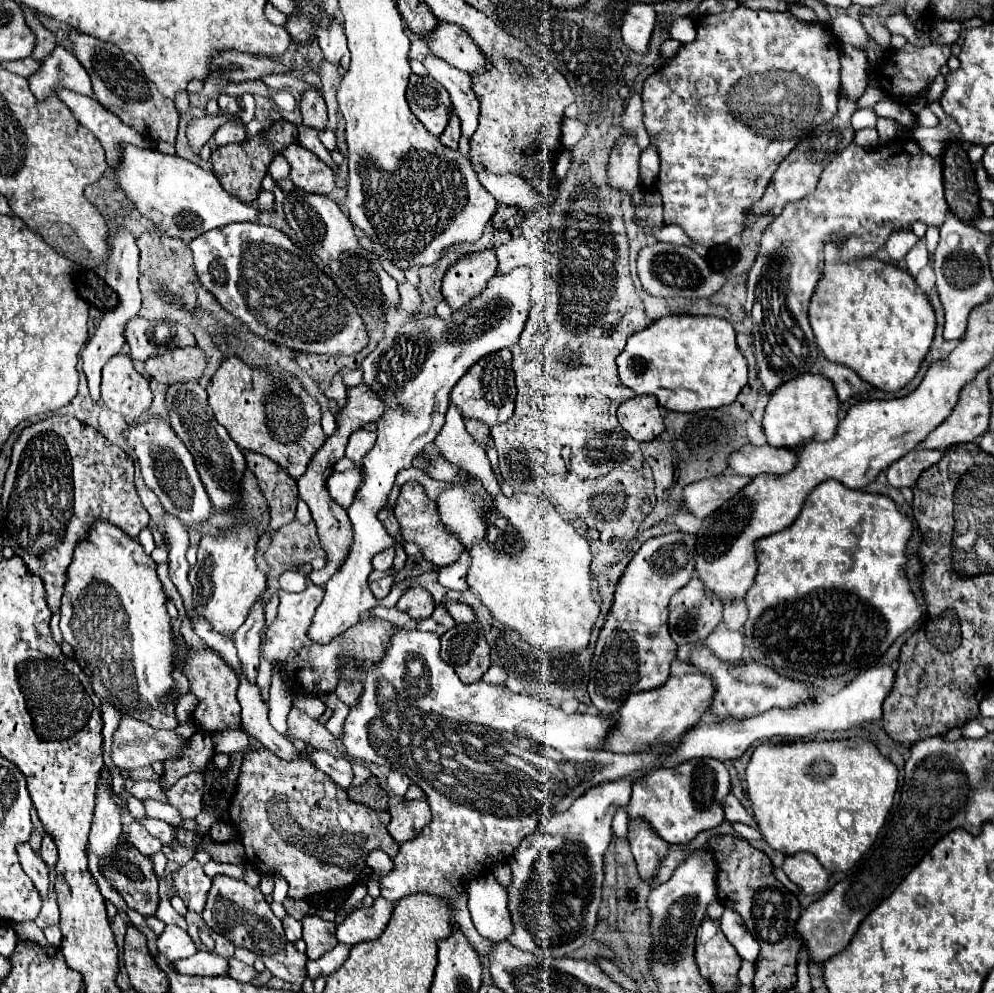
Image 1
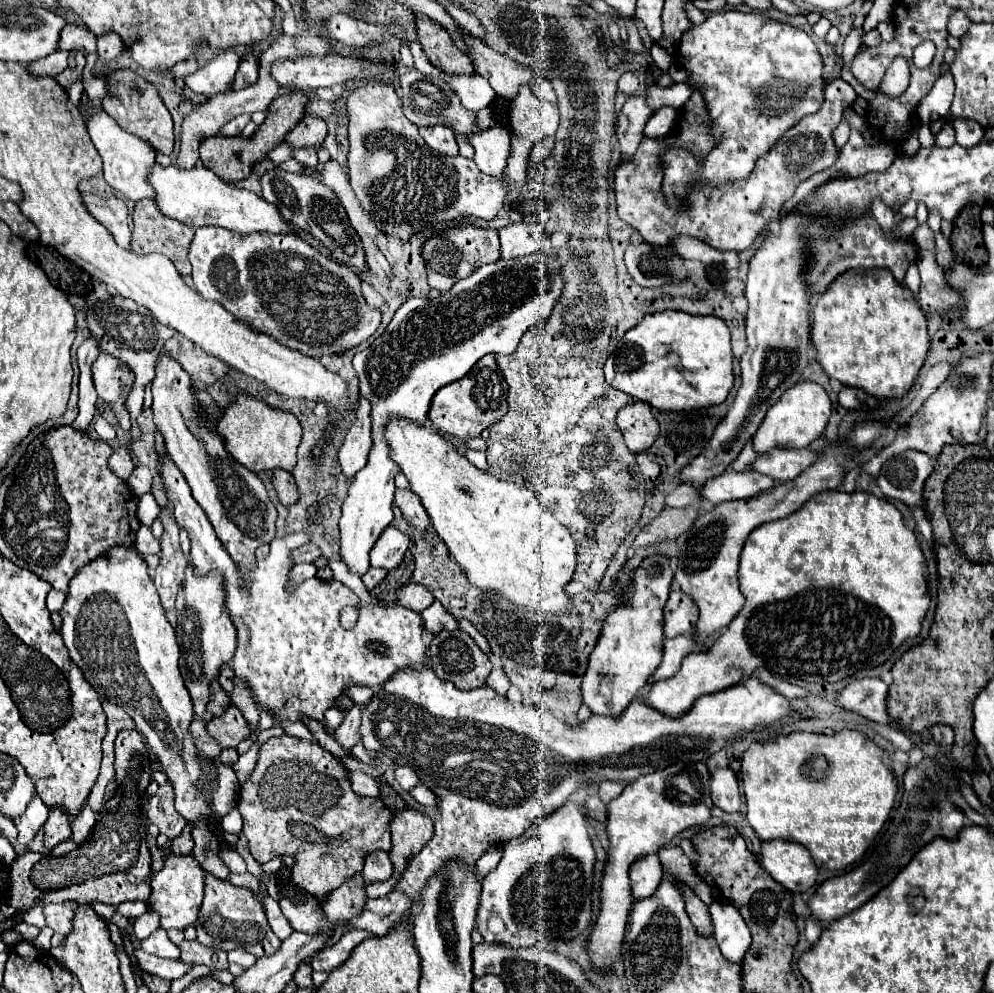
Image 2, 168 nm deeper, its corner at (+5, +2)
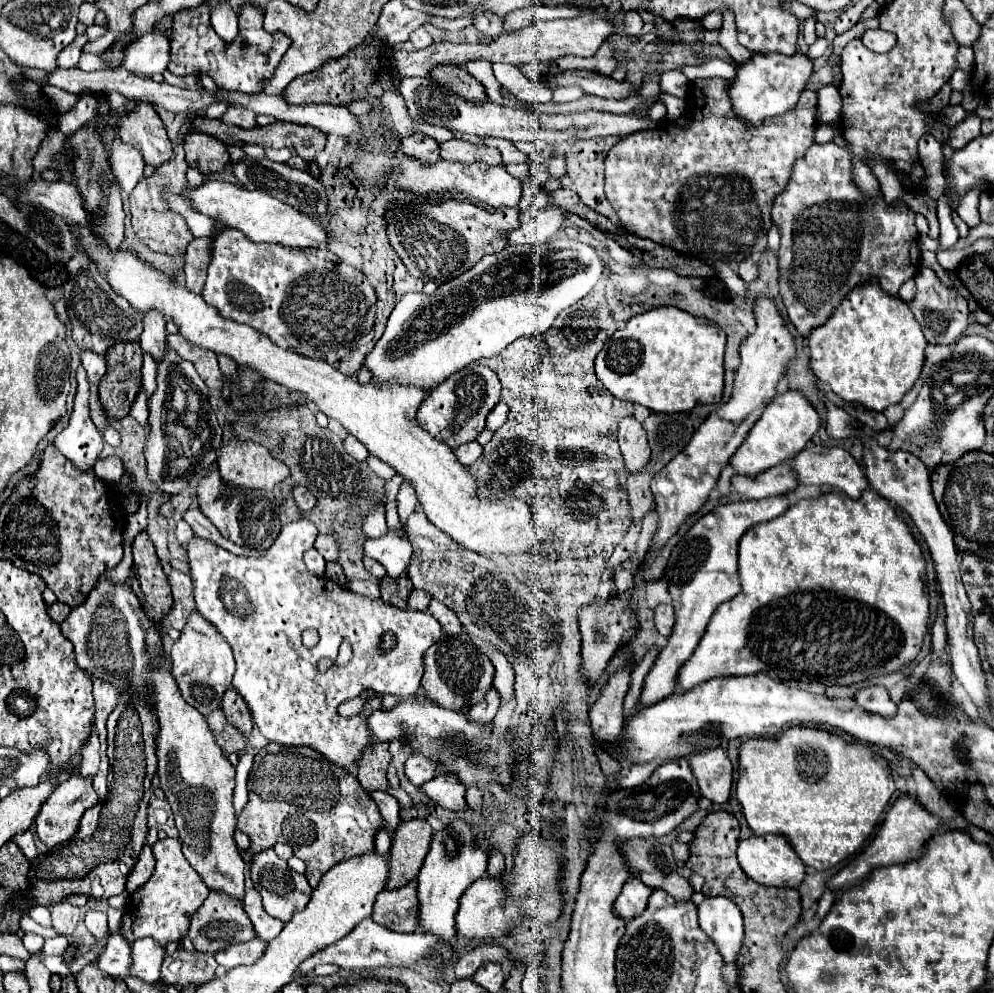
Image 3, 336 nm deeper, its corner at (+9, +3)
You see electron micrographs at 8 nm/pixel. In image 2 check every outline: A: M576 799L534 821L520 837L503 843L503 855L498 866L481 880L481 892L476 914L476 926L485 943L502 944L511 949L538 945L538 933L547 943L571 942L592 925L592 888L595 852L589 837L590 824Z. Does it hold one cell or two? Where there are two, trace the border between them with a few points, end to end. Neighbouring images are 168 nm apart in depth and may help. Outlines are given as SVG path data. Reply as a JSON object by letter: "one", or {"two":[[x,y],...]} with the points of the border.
{"A":"one"}

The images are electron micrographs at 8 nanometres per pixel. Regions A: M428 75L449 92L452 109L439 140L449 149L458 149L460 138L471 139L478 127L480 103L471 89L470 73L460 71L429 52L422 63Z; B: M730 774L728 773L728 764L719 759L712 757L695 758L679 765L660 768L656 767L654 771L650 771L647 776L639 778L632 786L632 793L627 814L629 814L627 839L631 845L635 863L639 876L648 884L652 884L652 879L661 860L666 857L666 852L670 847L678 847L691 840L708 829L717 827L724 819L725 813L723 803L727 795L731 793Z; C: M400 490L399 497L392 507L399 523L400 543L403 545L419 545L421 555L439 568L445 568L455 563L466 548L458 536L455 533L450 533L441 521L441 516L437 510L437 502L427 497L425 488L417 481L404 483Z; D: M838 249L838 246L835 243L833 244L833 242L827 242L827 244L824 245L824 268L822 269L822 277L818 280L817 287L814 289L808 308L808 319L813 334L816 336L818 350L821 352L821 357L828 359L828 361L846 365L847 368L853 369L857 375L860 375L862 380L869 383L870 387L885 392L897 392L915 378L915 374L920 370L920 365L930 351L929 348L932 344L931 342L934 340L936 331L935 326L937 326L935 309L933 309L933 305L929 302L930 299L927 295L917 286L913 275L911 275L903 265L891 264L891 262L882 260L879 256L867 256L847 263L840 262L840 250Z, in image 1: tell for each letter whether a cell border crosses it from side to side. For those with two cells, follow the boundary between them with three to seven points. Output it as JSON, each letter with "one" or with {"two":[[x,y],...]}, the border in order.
{"A":{"two":[[453,107],[460,123],[460,134],[462,136]]},"B":{"two":[[630,818],[643,817],[671,846]]},"C":"one","D":"one"}

